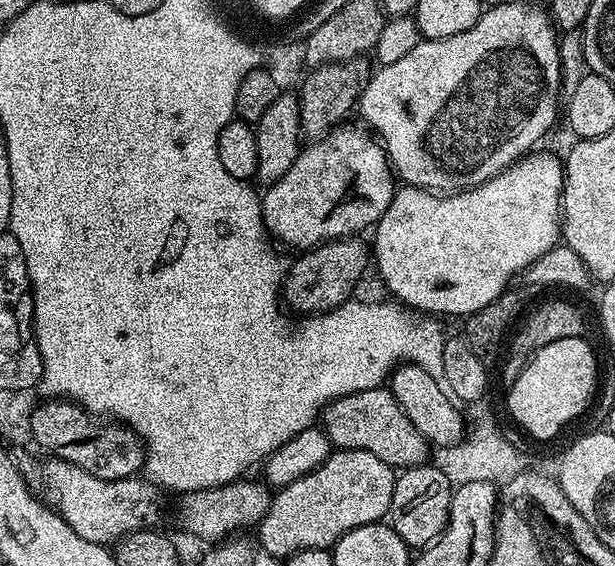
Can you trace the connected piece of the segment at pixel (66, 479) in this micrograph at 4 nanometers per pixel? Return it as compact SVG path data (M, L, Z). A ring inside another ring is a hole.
M50 459L47 462L46 489L50 492L49 500L58 514L66 520L68 527L72 527L76 535L80 535L80 539L109 546L130 533L159 524L158 512L162 509L162 501L158 498L160 489L149 480L138 481L139 478L133 476L105 481L84 471L84 467L76 467L67 461Z

